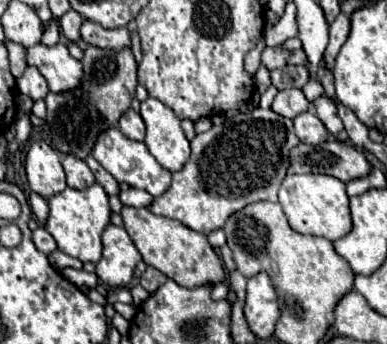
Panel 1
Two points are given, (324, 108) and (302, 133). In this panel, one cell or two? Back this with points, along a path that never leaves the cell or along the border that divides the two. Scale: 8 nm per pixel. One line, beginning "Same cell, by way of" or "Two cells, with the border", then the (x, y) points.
Two cells, with the border (312, 108), (314, 113), (317, 115), (317, 118), (319, 118), (319, 120), (323, 122), (325, 128), (330, 132), (330, 136)

